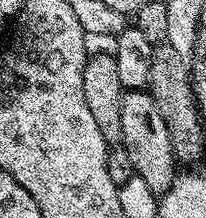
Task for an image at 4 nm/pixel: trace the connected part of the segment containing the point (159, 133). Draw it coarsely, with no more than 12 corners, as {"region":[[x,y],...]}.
{"region":[[125,90],[122,145],[156,196],[176,180],[170,129],[151,91]]}

